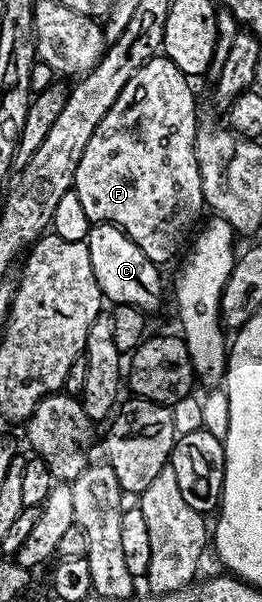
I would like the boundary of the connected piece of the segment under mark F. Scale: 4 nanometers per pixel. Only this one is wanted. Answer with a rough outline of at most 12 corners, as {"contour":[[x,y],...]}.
{"contour":[[164,54],[95,126],[73,188],[158,266],[206,207],[197,100]]}

